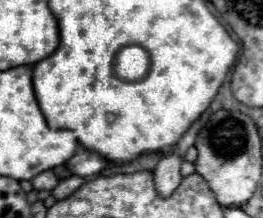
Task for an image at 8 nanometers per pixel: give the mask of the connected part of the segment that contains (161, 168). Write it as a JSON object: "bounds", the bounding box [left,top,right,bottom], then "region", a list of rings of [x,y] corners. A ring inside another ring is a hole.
{"bounds":[155,152,183,196],"region":[[[165,152],[165,156],[161,156],[161,160],[157,162],[155,166],[155,186],[159,190],[161,196],[171,196],[173,190],[181,184],[181,172],[179,172],[179,166],[181,166],[183,158],[175,152]]]}

